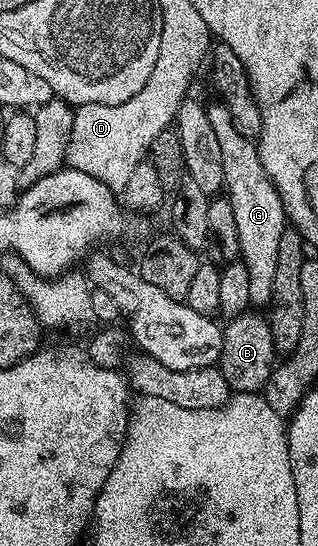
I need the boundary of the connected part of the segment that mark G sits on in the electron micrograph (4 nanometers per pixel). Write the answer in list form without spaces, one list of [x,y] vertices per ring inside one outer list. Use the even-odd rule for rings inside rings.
[[[216,102],[210,103],[207,107],[207,118],[211,118],[211,127],[219,141],[219,151],[223,162],[223,174],[225,175],[225,188],[231,202],[231,210],[235,213],[235,223],[239,229],[239,259],[247,266],[247,278],[249,279],[251,298],[250,305],[268,306],[271,302],[271,289],[275,283],[275,265],[279,258],[279,238],[283,238],[287,227],[285,207],[279,198],[279,190],[271,182],[267,170],[263,170],[263,162],[257,153],[257,145],[252,139],[248,140],[240,132],[238,121],[234,120],[227,104]]]

